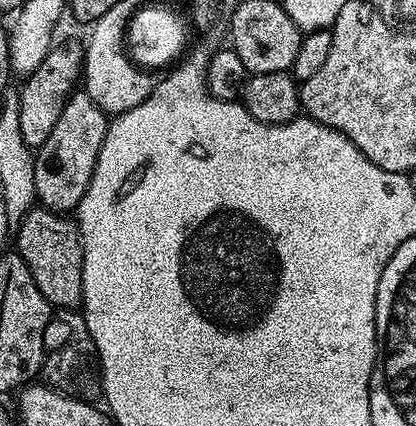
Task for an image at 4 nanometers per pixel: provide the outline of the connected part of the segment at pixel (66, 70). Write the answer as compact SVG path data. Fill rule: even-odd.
M78 41L60 43L50 48L48 57L40 61L40 66L31 75L25 76L22 92L17 92L19 103L20 130L23 143L31 149L37 149L48 141L56 121L60 121L60 113L64 113L64 105L70 100L80 80L83 78L83 44Z

